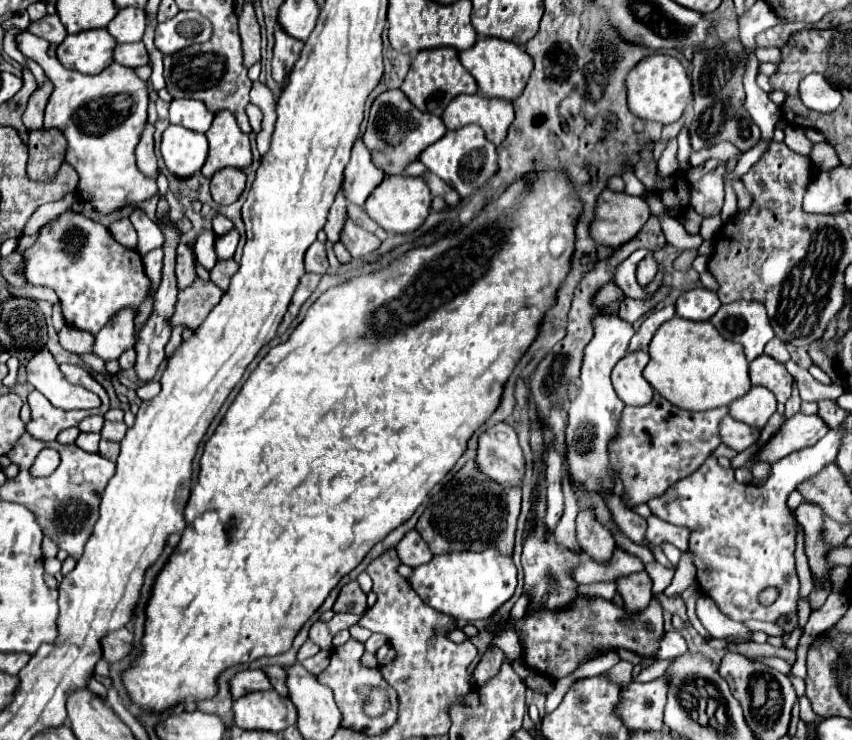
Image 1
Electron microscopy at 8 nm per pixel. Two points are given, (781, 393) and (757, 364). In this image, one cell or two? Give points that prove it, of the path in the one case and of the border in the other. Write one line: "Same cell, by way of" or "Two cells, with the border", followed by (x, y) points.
Same cell, by way of (781, 382), (770, 364)

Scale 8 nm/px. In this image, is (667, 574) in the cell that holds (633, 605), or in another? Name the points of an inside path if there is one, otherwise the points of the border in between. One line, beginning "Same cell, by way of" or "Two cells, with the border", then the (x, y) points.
Two cells, with the border (645, 570), (648, 572), (648, 575), (652, 578), (653, 593)

